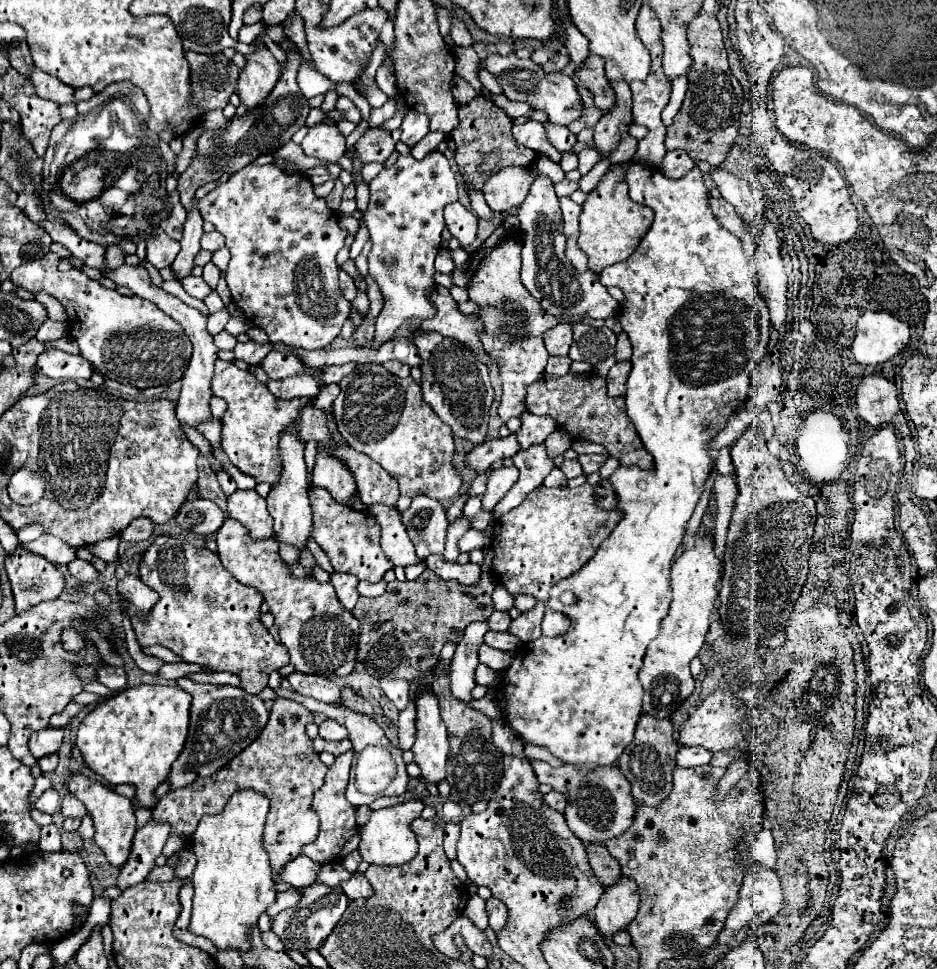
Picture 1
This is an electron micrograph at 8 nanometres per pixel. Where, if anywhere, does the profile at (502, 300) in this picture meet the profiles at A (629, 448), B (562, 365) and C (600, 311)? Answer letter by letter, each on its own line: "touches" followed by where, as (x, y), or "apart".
A: touches (526, 389)
B: touches (546, 363)
C: touches (527, 288)

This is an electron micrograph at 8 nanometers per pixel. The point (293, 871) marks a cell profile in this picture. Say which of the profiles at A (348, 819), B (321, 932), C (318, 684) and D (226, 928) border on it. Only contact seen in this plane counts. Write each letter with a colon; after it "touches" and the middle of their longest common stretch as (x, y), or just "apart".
A: touches (311, 858)
B: touches (307, 885)
C: apart
D: touches (274, 880)

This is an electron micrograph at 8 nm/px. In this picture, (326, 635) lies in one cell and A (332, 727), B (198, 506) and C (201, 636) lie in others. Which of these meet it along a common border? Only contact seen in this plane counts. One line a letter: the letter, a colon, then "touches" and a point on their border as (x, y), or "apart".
A: apart
B: touches (221, 525)
C: touches (237, 579)

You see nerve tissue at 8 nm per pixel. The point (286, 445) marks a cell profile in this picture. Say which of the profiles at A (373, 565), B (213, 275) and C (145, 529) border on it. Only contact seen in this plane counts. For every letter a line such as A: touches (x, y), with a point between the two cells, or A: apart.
A: touches (311, 511)
B: apart
C: apart

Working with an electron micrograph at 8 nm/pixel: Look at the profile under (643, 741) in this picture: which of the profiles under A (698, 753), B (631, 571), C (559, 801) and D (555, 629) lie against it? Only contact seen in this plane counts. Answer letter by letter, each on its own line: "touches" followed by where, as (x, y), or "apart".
A: touches (675, 756)
B: touches (631, 741)
C: apart
D: apart

